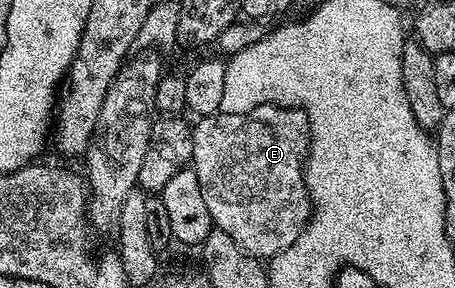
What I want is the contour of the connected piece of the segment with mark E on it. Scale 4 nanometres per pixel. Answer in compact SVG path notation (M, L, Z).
M267 103L250 109L244 115L217 113L197 118L192 133L190 166L198 177L198 185L202 185L202 198L206 201L206 209L210 209L213 228L226 233L247 255L255 255L261 261L290 249L310 222L314 210L304 184L310 142L306 113L299 107Z

